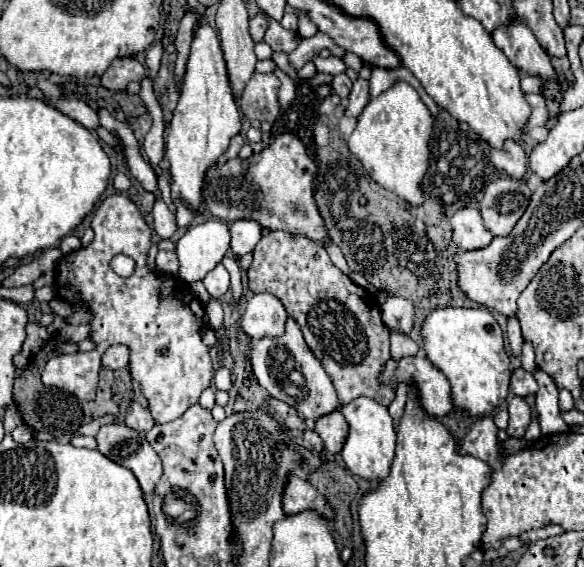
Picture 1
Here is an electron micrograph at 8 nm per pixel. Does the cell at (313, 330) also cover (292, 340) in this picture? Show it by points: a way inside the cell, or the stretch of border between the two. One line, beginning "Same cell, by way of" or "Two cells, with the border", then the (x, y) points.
Two cells, with the border (289, 317), (292, 317), (298, 323), (306, 344), (314, 353), (314, 356), (320, 360), (326, 374), (332, 379), (341, 405)

